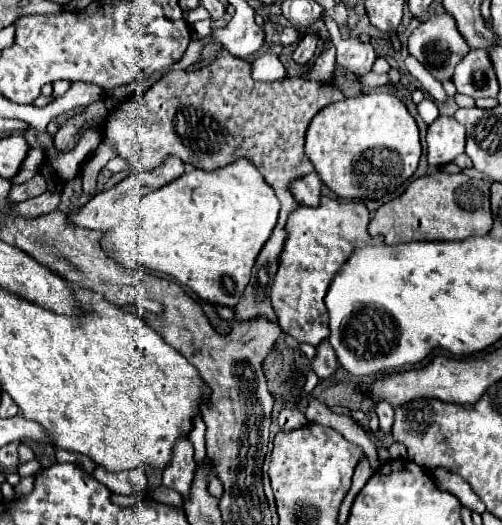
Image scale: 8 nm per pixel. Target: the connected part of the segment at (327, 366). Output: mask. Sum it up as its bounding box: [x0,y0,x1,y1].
[312,340,338,378]

